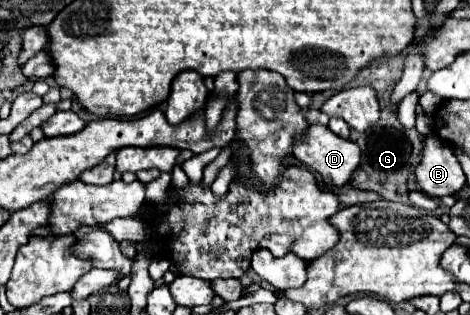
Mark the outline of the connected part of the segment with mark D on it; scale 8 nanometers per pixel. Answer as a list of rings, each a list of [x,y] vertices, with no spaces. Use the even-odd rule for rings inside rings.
[[[310,125],[308,139],[304,139],[304,143],[296,143],[294,157],[300,163],[308,165],[312,171],[316,171],[322,177],[322,183],[326,187],[342,187],[342,185],[346,185],[350,181],[352,173],[360,167],[362,151],[360,151],[360,147],[354,141],[342,139],[342,137],[334,135],[332,131],[328,131],[322,125]]]

